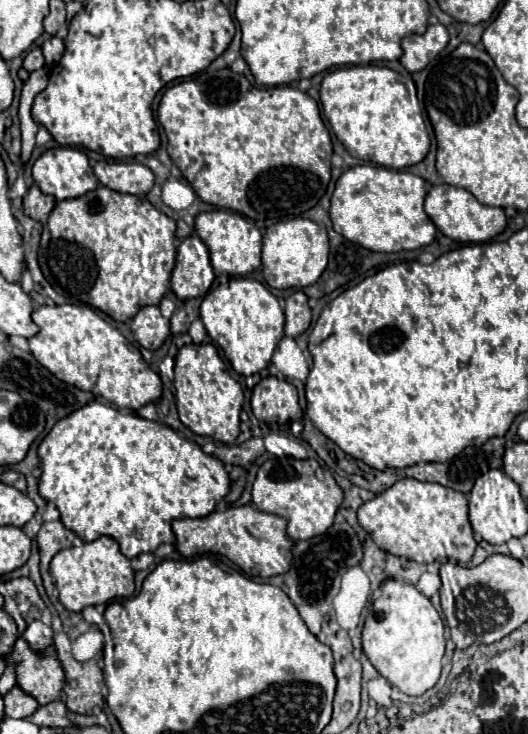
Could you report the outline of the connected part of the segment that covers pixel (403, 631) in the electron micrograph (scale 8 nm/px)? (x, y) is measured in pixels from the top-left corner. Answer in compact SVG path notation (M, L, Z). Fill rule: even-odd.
M388 579L372 603L372 613L362 631L364 653L376 671L406 695L422 695L438 683L444 657L444 623L414 585Z

